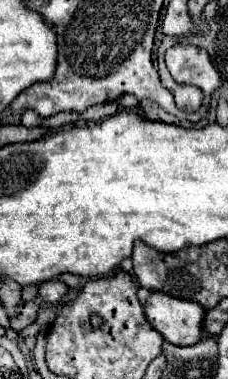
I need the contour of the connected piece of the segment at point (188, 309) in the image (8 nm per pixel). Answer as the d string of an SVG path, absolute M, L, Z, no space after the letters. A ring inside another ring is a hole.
M151 292L145 302L145 318L149 324L163 334L171 344L189 346L201 338L201 318L205 308L197 302L171 298L163 292Z

